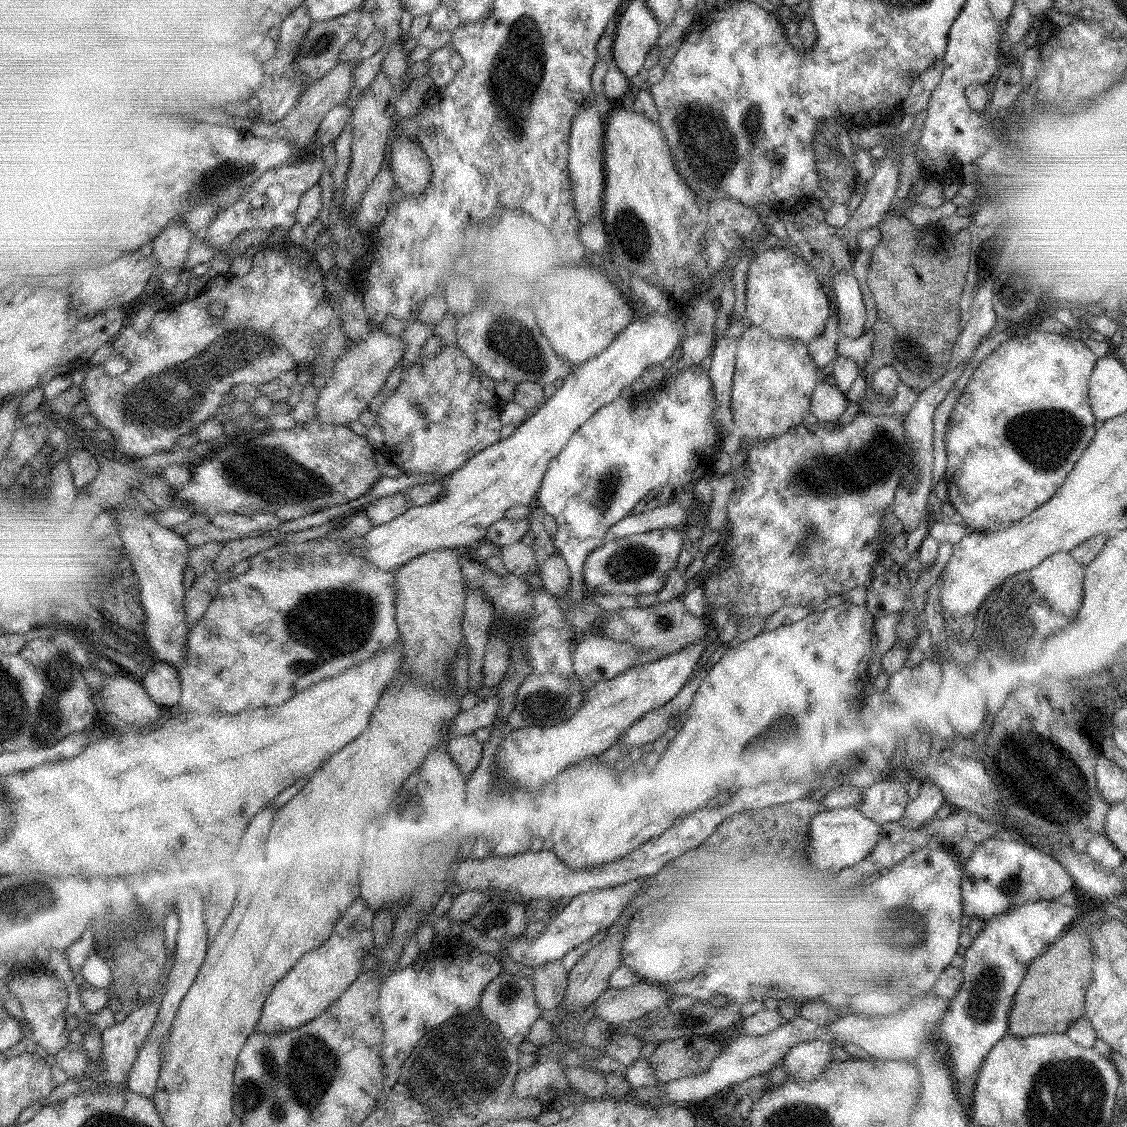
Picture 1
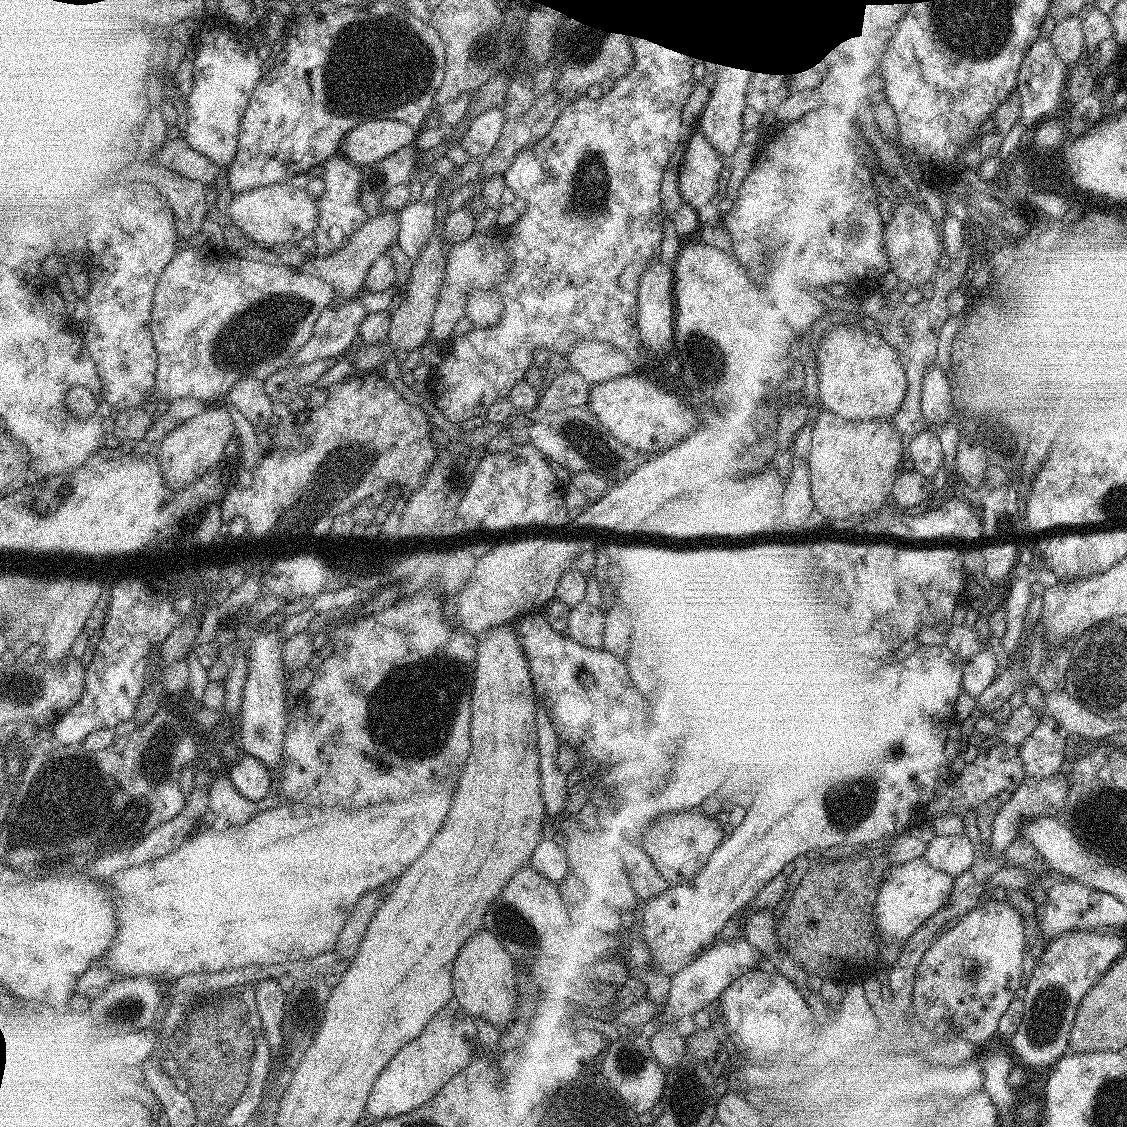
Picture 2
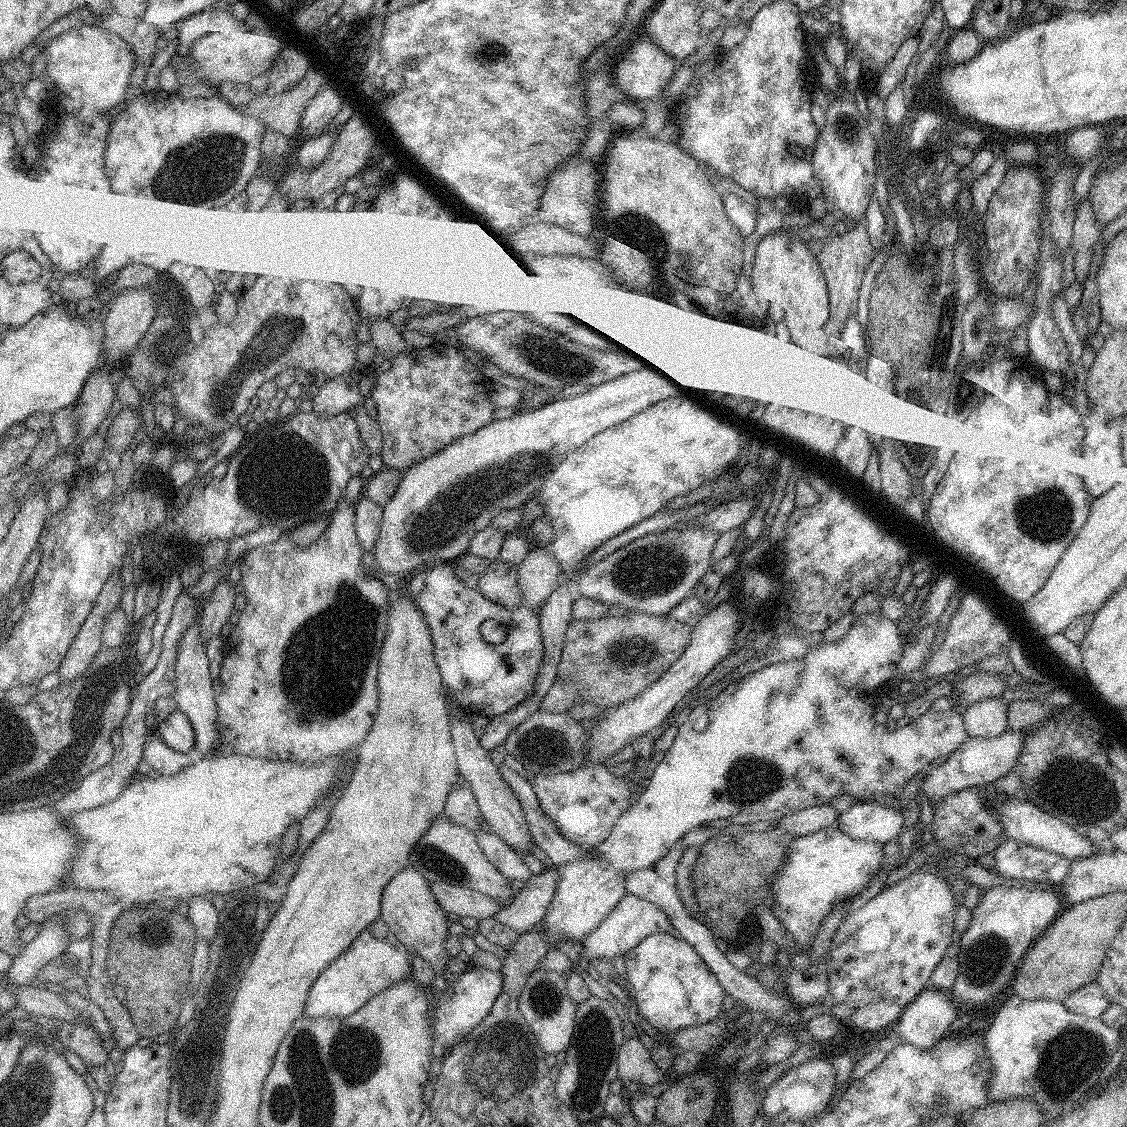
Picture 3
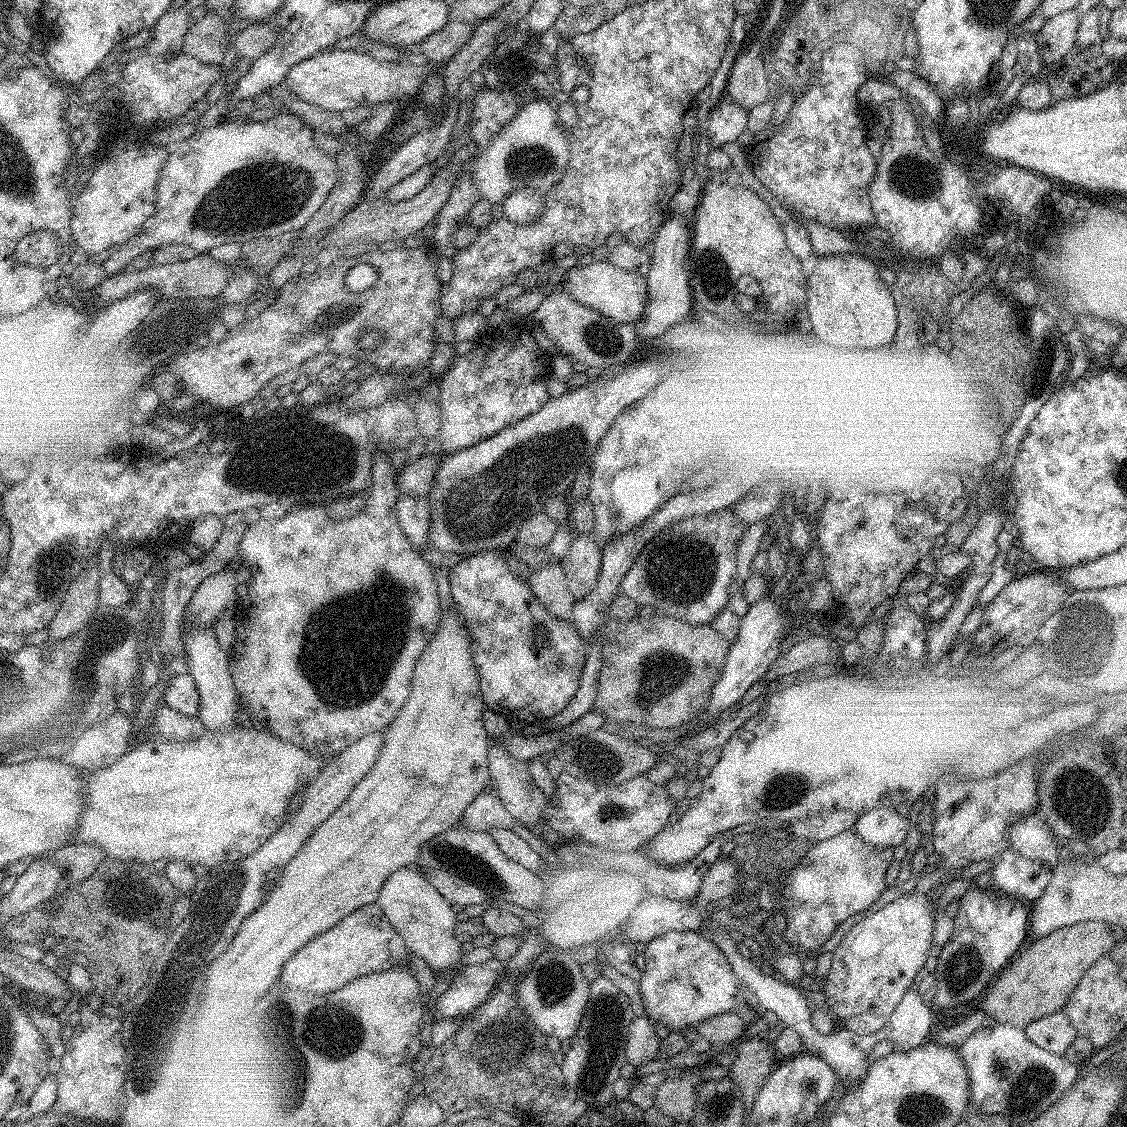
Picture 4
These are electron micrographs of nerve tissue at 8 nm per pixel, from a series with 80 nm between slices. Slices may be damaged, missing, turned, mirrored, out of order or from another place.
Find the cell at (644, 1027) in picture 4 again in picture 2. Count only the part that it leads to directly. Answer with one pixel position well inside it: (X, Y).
(732, 1109)

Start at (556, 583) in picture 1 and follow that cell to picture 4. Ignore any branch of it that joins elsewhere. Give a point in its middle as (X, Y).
(582, 565)

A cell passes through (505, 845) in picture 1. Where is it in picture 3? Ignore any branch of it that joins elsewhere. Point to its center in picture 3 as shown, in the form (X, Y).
(498, 854)

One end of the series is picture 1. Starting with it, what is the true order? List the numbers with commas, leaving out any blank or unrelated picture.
1, 2, 3, 4

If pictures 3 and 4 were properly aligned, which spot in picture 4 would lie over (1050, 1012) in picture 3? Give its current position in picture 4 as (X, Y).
(1009, 1043)

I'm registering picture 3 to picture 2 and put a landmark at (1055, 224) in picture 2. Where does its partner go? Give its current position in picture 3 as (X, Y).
(963, 149)

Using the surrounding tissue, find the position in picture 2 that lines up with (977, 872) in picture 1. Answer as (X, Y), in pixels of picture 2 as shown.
(1041, 912)

